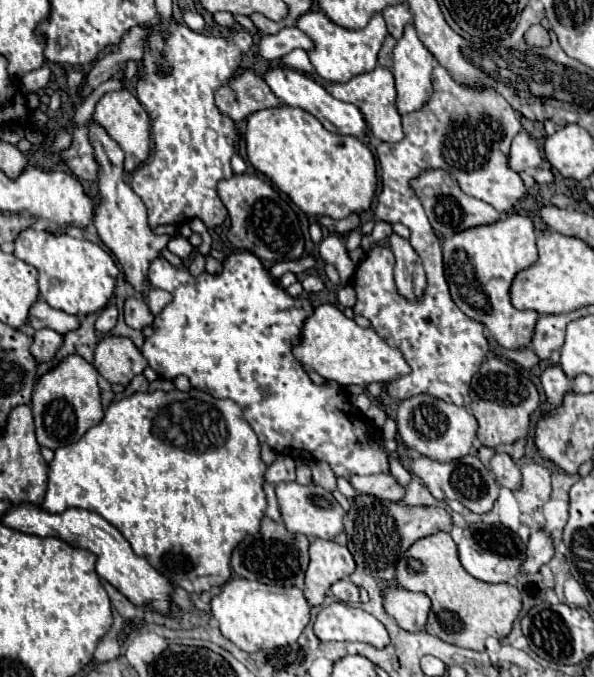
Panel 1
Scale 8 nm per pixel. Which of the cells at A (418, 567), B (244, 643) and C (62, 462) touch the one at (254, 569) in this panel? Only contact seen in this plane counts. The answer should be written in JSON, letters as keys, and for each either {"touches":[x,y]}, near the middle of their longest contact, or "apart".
{"A":"apart","B":{"touches":[267,583]},"C":{"touches":[241,540]}}

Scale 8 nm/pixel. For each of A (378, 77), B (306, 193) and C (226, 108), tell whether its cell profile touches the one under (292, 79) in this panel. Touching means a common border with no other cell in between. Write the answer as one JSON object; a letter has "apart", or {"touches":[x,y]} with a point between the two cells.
{"A":{"touches":[351,104]},"B":{"touches":[322,124]},"C":{"touches":[271,89]}}

